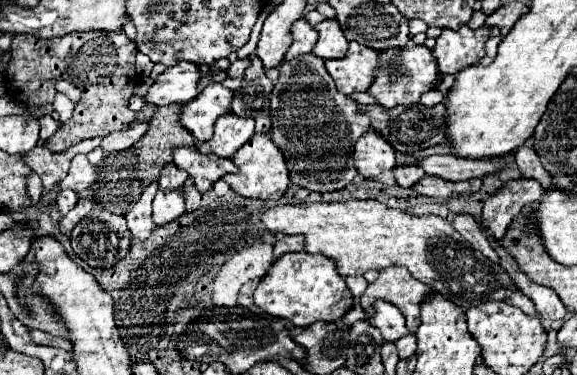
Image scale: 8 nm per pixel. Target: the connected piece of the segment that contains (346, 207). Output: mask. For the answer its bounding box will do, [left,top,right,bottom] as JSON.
[261,200,511,308]

